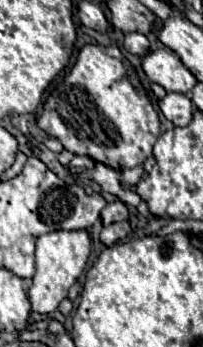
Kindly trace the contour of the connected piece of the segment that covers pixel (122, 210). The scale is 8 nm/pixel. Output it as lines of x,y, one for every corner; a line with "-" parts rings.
119,199
113,203
107,203
105,209
101,211
101,219
103,219
103,225
115,223
115,221
125,221
125,219
129,219
129,207

